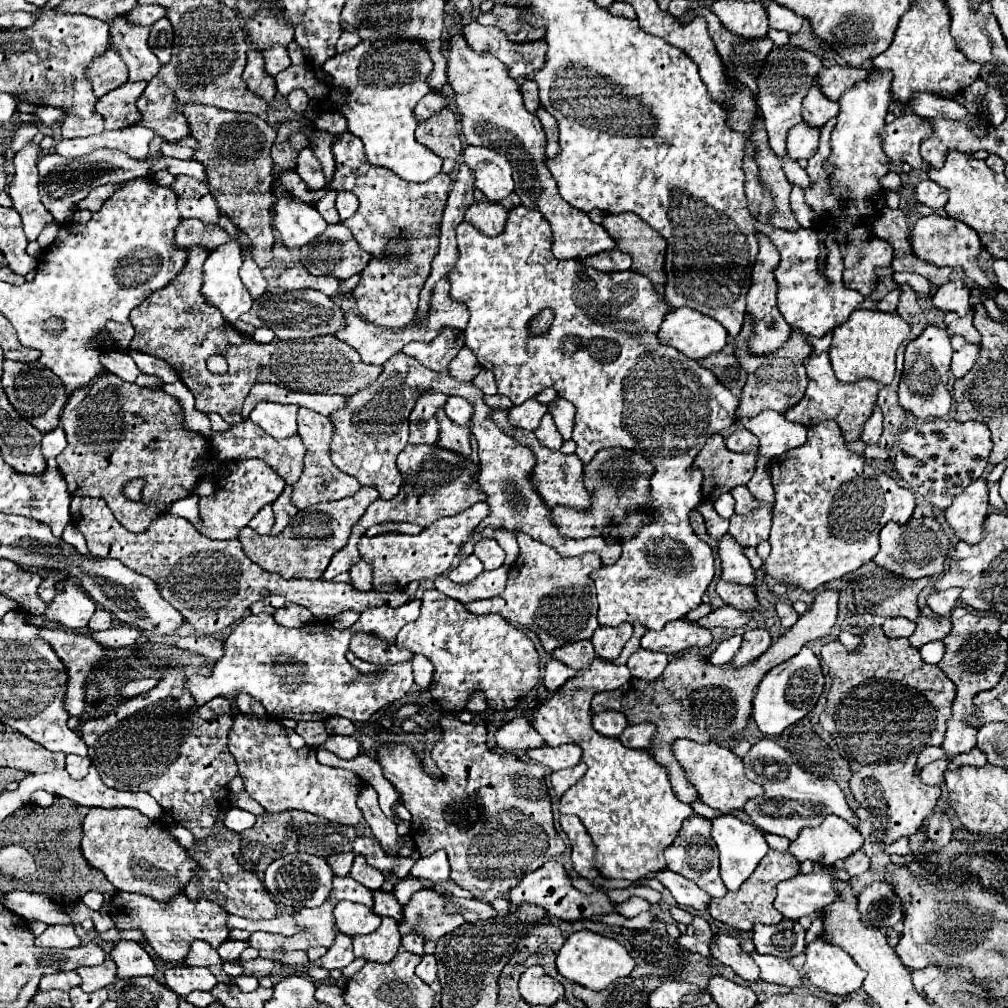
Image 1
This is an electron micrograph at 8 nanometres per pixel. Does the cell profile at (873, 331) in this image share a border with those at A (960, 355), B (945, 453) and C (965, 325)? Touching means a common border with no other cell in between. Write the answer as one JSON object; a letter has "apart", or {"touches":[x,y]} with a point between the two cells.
{"A":"apart","B":"apart","C":"apart"}

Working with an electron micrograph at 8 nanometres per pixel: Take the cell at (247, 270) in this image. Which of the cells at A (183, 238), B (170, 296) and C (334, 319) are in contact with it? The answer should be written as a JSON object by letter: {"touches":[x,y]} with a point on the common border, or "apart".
{"A":"apart","B":"apart","C":{"touches":[261,294]}}

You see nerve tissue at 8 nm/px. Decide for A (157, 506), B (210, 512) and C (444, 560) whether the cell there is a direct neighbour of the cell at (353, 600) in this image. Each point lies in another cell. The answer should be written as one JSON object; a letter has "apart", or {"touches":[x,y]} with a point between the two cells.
{"A":{"touches":[115,516]},"B":{"touches":[210,537]},"C":{"touches":[386,592]}}

